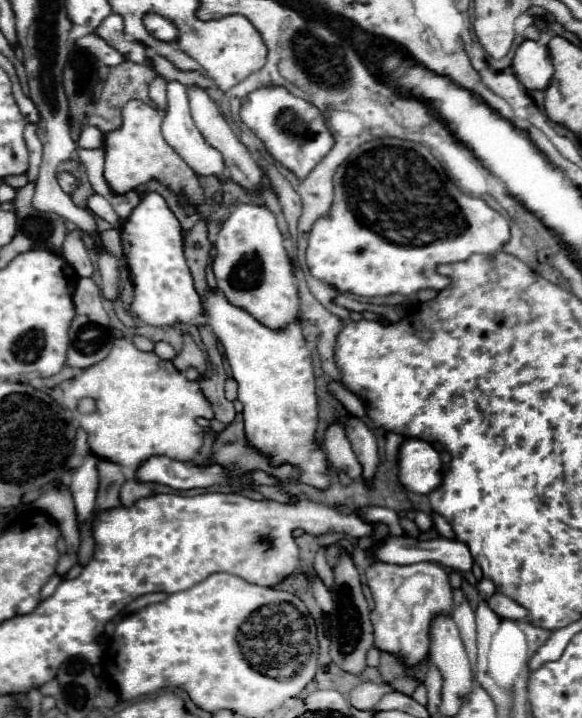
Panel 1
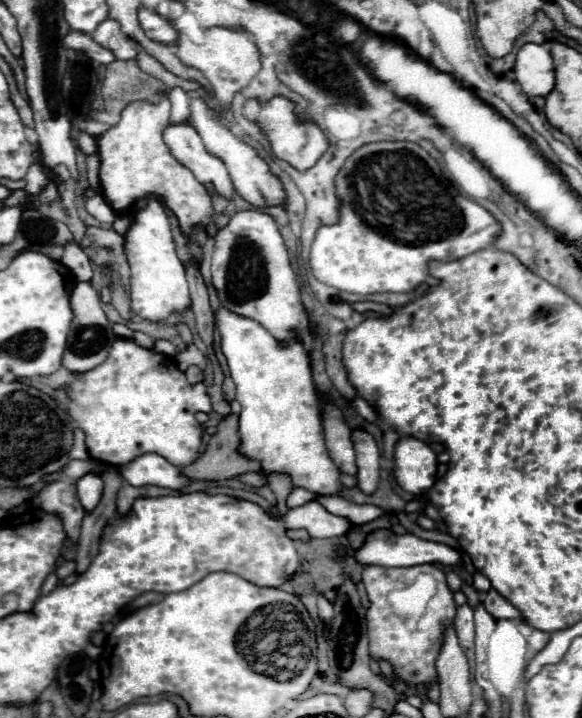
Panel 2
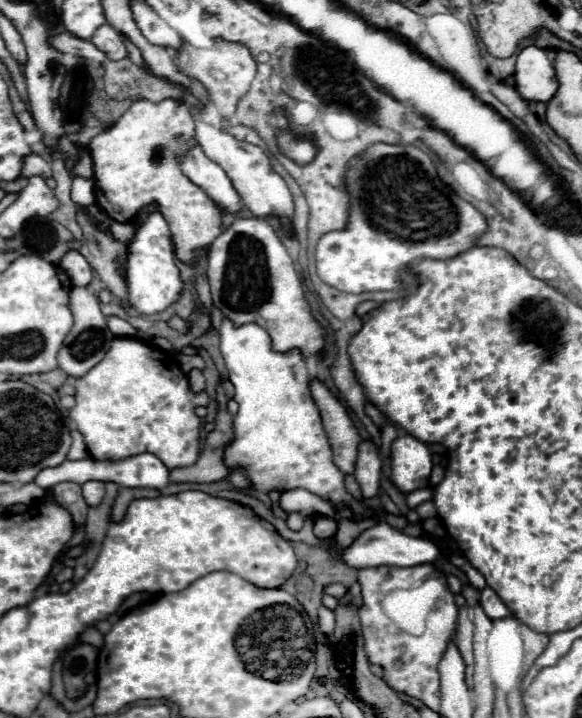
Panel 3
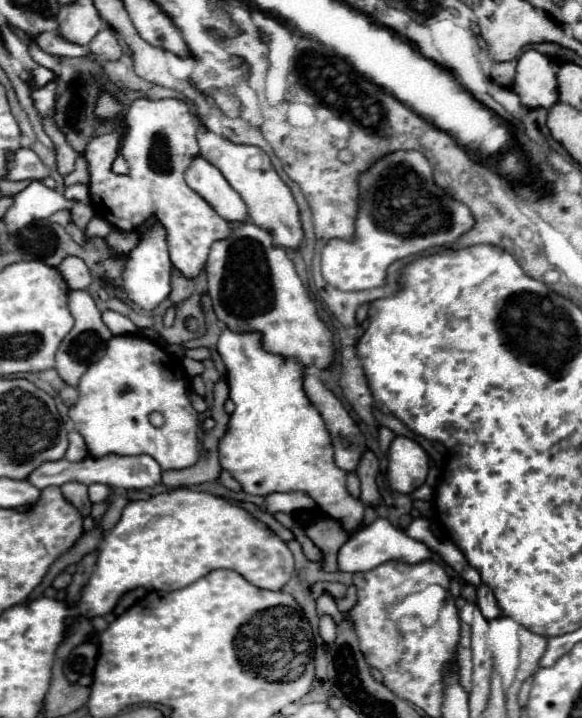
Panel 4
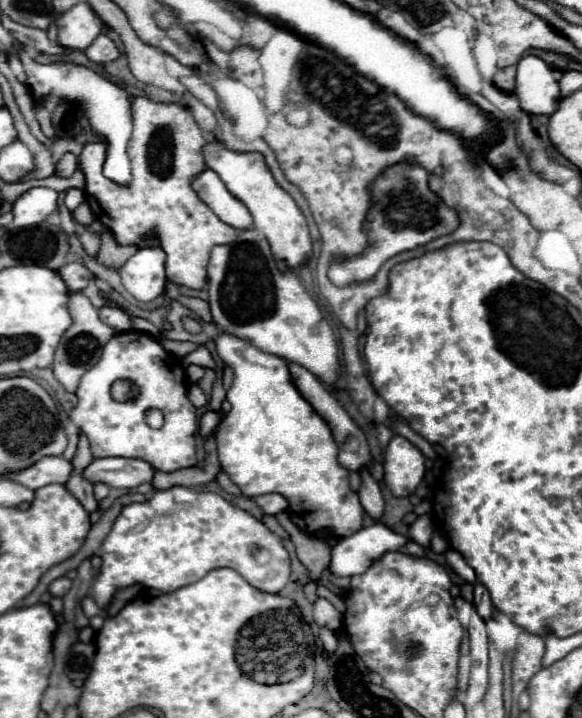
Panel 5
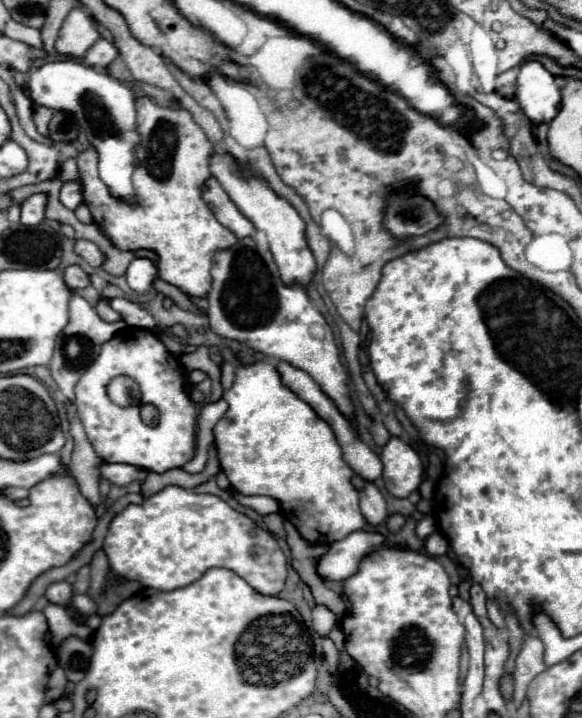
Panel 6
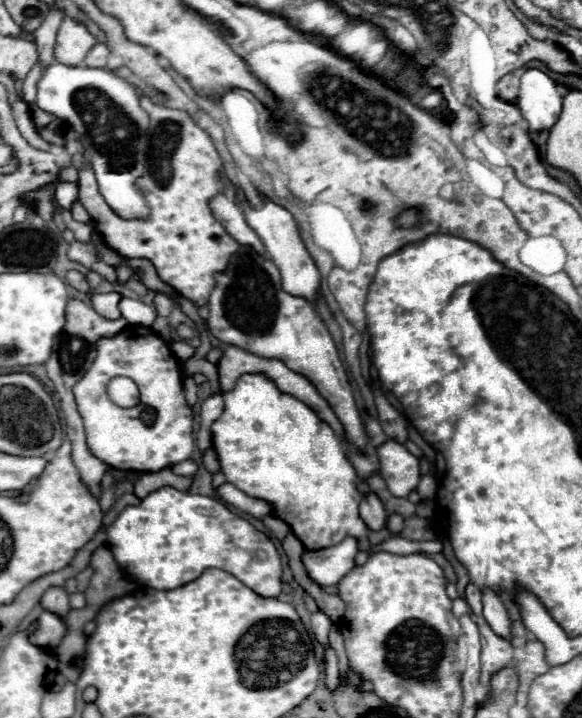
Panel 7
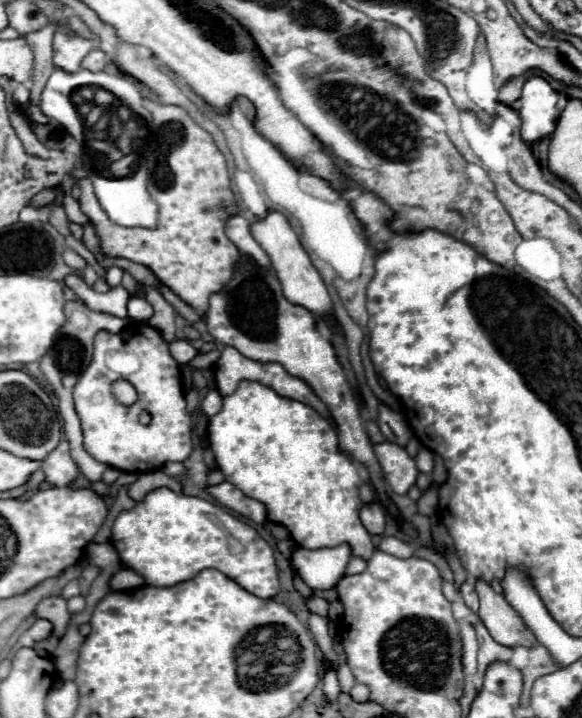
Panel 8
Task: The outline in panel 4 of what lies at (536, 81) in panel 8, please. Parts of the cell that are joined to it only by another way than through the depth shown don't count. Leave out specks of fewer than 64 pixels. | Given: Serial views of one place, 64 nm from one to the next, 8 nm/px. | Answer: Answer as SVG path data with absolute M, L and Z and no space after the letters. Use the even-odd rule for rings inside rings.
M526 50L518 58L512 90L526 108L554 106L558 102L558 82L552 60L538 50Z

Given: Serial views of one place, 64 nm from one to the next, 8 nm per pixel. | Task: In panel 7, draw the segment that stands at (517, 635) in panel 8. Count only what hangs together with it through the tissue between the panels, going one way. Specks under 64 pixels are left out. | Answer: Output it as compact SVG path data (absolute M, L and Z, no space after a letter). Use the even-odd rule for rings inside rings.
M484 590L482 602L484 602L484 618L488 620L490 628L492 628L498 636L510 638L510 618L508 618L506 606L502 604L500 596L498 596L496 592Z

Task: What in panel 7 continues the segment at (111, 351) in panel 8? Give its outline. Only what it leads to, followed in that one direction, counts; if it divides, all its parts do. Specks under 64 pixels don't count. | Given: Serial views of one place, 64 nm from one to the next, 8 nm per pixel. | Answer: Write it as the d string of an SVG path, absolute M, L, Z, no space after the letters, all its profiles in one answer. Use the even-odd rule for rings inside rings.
M126 326L120 334L112 338L102 338L98 342L98 356L90 370L82 376L82 380L74 386L74 396L78 404L78 412L84 420L86 428L86 438L92 454L106 462L112 468L118 470L130 470L130 472L160 472L162 468L170 468L172 464L178 464L182 460L188 460L194 450L194 438L192 438L192 408L188 406L184 398L184 388L182 388L182 372L180 372L180 362L170 354L170 348L166 342L146 326ZM114 376L128 376L132 378L138 388L140 388L140 404L136 408L118 408L106 394L106 384ZM142 406L152 406L158 412L158 418L152 426L146 426L140 420Z

